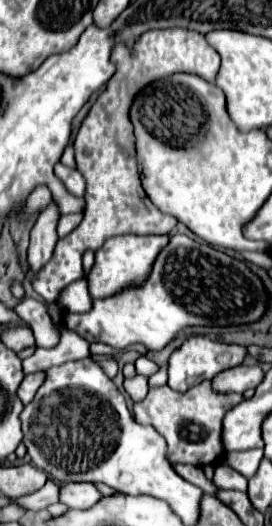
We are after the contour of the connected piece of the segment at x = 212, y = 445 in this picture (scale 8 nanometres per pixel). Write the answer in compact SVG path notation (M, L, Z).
M202 381L196 387L192 387L186 393L172 391L168 385L162 387L150 387L148 395L134 403L134 419L140 425L152 425L168 443L168 459L170 463L188 463L206 467L212 465L216 459L224 455L222 443L220 443L220 431L222 431L222 419L224 411L232 409L236 403L240 403L244 397L240 393L216 393L212 389L212 381Z

